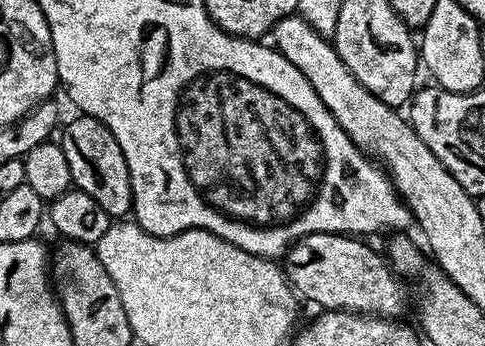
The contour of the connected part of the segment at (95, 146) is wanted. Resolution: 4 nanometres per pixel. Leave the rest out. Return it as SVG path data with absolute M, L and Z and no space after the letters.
M77 115L64 129L65 126L60 130L59 144L63 155L67 155L73 185L87 191L91 199L96 199L110 219L128 218L133 212L131 175L127 171L127 159L123 159L123 151L119 151L119 143L115 143L115 135L111 135L99 119L84 115Z

